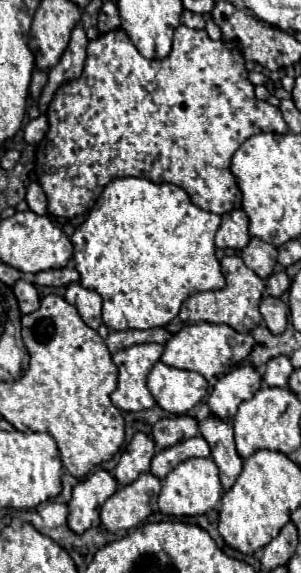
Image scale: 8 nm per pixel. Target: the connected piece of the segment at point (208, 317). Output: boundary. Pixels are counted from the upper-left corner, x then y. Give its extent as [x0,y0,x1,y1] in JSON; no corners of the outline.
[178,254,265,332]

